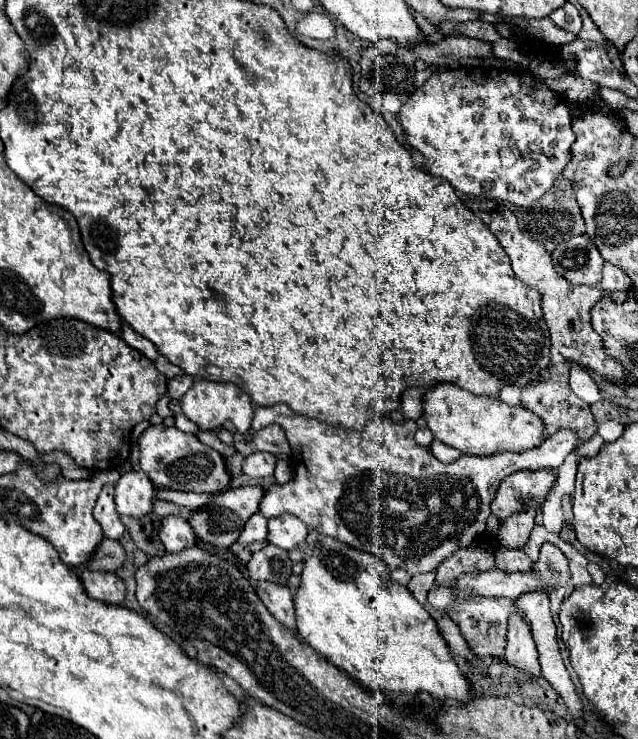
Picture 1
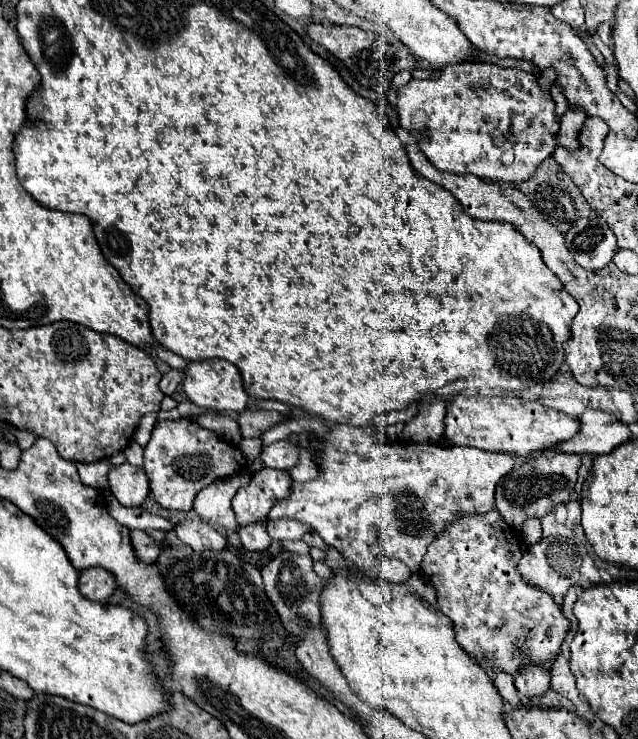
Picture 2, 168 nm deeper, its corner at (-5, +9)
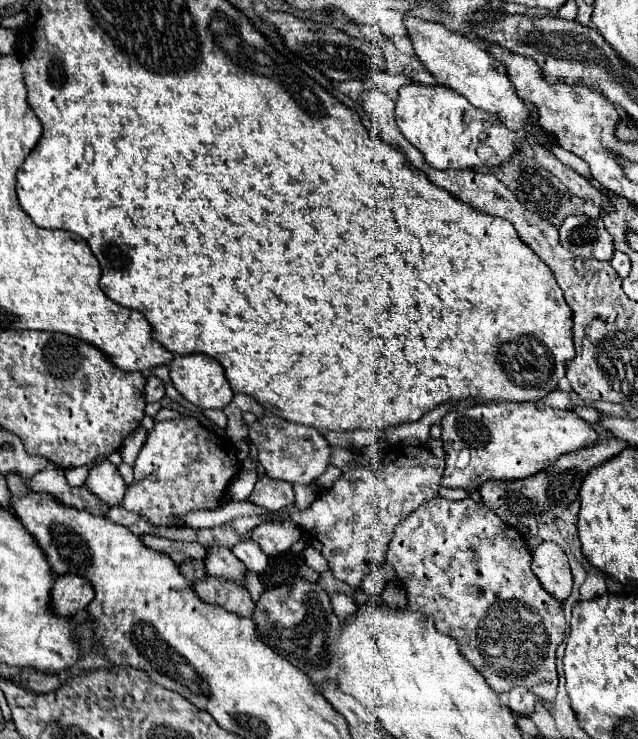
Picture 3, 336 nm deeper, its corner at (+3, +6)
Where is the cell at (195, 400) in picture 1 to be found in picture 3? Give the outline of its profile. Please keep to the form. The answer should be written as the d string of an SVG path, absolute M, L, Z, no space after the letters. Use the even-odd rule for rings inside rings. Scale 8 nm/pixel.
M190 354L176 356L170 362L170 378L174 388L200 408L226 408L234 396L224 368L210 356Z

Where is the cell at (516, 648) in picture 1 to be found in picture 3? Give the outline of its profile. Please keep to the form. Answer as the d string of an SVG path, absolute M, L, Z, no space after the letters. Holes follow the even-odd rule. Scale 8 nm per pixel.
M510 692L510 708L516 714L530 716L540 700L532 692Z

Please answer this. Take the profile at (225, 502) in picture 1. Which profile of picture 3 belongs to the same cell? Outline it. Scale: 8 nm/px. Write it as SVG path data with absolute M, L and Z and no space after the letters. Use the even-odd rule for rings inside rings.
M258 476L258 482L256 482L248 502L252 502L258 508L264 508L268 512L278 512L284 506L288 506L290 502L294 502L292 484L272 480L268 476Z

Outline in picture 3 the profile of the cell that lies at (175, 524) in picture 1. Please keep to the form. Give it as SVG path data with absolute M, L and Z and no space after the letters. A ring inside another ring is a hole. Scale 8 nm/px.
M206 546L208 554L204 556L206 572L212 576L224 576L228 580L244 584L244 564L224 546Z

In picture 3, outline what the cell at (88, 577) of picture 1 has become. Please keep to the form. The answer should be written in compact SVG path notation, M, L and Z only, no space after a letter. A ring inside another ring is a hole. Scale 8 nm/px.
M62 574L52 588L52 610L60 616L70 616L84 610L94 598L94 588L78 574Z

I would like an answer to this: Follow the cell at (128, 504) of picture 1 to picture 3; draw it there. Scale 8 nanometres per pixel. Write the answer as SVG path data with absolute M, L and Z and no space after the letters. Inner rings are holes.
M108 460L90 470L86 486L108 506L118 506L126 494L126 482L118 474L118 468Z

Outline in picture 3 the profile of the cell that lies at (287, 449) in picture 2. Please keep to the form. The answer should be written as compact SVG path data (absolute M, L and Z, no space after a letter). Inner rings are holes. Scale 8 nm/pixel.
M262 416L250 426L250 442L258 448L258 462L266 474L274 480L286 480L290 484L310 484L328 466L328 442L324 436L310 426L286 422L278 416Z

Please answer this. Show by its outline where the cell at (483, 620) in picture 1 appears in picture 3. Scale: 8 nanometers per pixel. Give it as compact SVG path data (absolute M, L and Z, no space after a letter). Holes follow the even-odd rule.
M432 498L418 506L398 528L390 542L388 564L398 574L398 580L410 594L406 610L422 612L434 618L438 632L452 636L462 656L486 678L496 692L510 692L514 686L526 686L540 700L556 696L556 648L564 640L564 612L562 602L552 598L530 570L530 550L524 538L512 526L506 526L492 510L472 498L446 500ZM444 552L456 552L444 564Z

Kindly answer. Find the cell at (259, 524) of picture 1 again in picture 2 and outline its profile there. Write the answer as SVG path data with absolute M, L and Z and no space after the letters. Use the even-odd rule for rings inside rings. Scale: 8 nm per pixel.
M264 523L244 525L238 531L238 535L242 539L244 549L248 549L248 551L266 551L270 547L270 543L272 543L272 539L268 537L268 533L264 529Z

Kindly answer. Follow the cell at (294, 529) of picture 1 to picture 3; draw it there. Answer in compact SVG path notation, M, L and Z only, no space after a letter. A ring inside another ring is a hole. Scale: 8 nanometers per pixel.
M266 522L254 528L252 540L260 544L264 554L276 556L282 552L288 552L294 542L300 540L300 530L294 524L280 524L280 522Z

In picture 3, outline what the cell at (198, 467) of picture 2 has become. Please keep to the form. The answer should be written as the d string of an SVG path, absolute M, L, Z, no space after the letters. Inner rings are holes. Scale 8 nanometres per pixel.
M196 418L156 422L134 464L134 482L122 500L130 512L146 516L154 526L166 526L174 516L190 510L214 510L226 486L238 472L238 458L230 442L218 440Z

